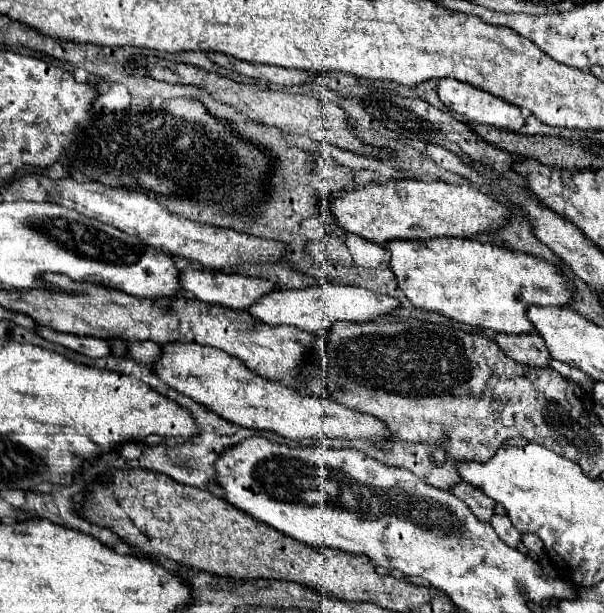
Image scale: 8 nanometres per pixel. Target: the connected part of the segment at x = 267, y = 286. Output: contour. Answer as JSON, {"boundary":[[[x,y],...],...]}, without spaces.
{"boundary":[[[185,269],[181,275],[181,287],[183,293],[195,295],[195,299],[211,305],[225,305],[227,309],[249,309],[255,301],[259,301],[263,295],[273,293],[277,285],[263,277],[249,277],[239,273],[221,273],[221,271],[209,271],[209,269]]]}

